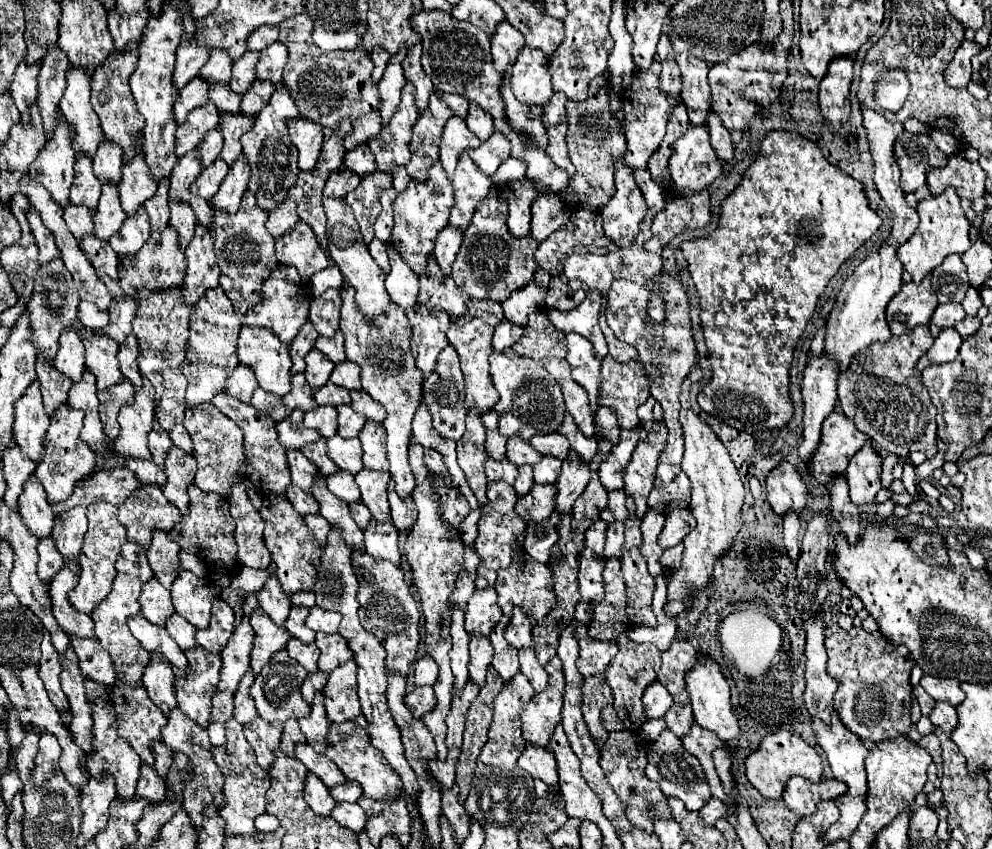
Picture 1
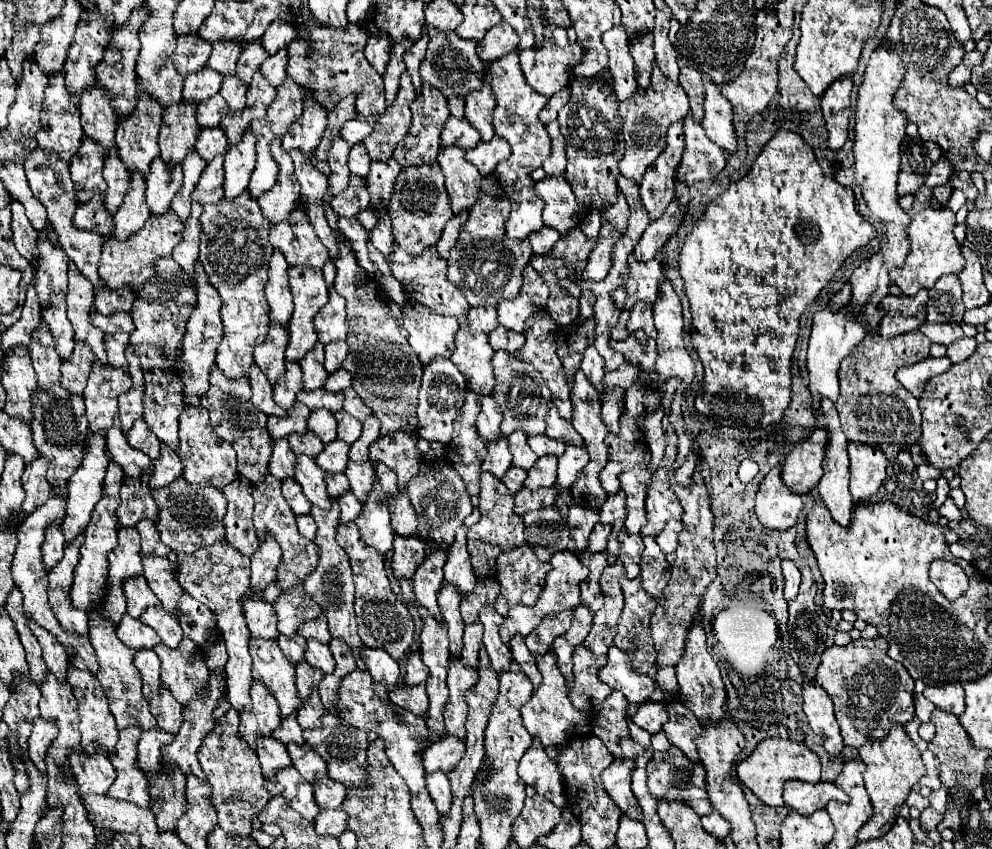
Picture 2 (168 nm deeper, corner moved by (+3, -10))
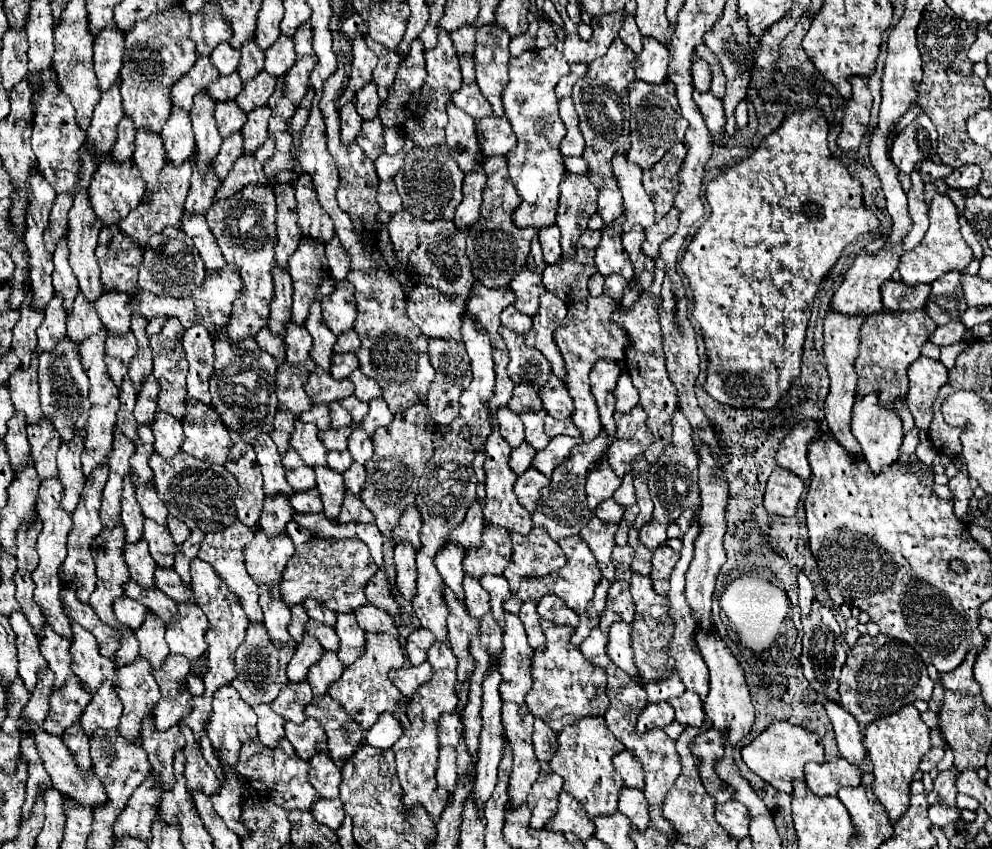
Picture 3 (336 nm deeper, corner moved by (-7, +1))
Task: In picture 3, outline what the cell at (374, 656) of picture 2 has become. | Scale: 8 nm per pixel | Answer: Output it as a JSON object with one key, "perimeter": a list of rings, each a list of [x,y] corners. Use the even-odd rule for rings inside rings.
{"perimeter":[[[369,603],[355,609],[355,617],[357,617],[359,627],[369,633],[391,633],[393,637],[399,637],[399,631],[391,623],[391,617],[385,611],[381,611]]]}

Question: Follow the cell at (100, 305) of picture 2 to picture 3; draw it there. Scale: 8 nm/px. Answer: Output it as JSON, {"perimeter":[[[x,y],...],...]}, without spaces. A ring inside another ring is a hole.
{"perimeter":[[[117,225],[101,229],[95,255],[101,267],[103,287],[121,289],[123,293],[135,291],[143,249],[139,249],[129,237],[121,235]]]}

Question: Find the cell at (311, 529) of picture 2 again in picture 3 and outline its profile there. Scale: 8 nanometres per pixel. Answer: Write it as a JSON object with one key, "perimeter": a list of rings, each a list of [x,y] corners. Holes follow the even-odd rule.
{"perimeter":[[[317,489],[295,493],[289,501],[297,513],[321,513],[323,511],[323,503],[319,501]]]}

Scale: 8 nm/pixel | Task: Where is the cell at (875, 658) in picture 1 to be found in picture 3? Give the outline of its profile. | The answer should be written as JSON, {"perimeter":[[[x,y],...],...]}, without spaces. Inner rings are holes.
{"perimeter":[[[883,633],[877,637],[861,635],[855,647],[851,647],[849,659],[839,677],[839,701],[843,709],[847,709],[859,721],[861,727],[871,725],[881,717],[889,717],[917,699],[929,701],[931,693],[933,681],[929,679],[927,667],[917,651],[903,641],[889,641],[889,637]]]}

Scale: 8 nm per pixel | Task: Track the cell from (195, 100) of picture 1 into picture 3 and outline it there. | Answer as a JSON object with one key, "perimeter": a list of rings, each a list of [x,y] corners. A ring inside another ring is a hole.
{"perimeter":[[[221,43],[213,53],[211,53],[211,63],[217,67],[221,77],[231,75],[237,65],[239,65],[239,51],[235,51],[229,43]]]}

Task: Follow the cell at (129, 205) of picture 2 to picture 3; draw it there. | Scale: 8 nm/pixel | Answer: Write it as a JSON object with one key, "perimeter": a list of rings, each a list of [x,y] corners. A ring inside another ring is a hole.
{"perimeter":[[[139,129],[135,137],[133,161],[145,181],[145,195],[141,203],[147,203],[155,189],[159,189],[159,173],[165,163],[165,149],[161,137],[157,133],[151,133],[149,129]]]}

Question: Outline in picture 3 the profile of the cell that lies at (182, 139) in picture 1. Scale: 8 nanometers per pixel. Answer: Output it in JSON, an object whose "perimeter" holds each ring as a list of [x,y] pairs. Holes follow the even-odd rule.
{"perimeter":[[[231,73],[227,77],[219,77],[215,83],[211,83],[211,89],[207,89],[207,95],[213,101],[231,101],[237,97],[239,89],[243,89],[243,83],[239,79],[239,73]]]}

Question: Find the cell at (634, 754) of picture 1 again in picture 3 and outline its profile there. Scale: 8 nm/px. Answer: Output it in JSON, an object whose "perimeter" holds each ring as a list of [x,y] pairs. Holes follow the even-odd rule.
{"perimeter":[[[621,751],[619,755],[615,755],[613,757],[613,767],[623,777],[625,787],[643,789],[643,767],[639,765],[639,761],[631,753]]]}

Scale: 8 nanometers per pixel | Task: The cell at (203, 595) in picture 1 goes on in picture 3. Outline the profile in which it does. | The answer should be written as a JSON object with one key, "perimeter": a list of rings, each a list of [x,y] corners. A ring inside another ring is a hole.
{"perimeter":[[[145,519],[145,529],[143,529],[143,539],[149,543],[149,551],[155,559],[155,563],[159,567],[171,569],[173,567],[173,557],[175,557],[175,549],[177,545],[171,539],[171,533],[157,525],[155,521]]]}

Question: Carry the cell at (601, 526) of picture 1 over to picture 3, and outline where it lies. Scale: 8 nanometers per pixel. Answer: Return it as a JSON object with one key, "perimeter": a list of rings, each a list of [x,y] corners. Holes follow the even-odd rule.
{"perimeter":[[[607,499],[607,501],[603,501],[599,507],[597,507],[597,517],[601,519],[601,521],[611,521],[611,523],[619,523],[621,521],[621,517],[623,517],[623,507],[621,505],[617,505],[613,499]]]}

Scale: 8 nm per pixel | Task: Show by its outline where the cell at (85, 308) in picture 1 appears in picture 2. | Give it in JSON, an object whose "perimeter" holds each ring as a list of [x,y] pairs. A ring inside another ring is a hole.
{"perimeter":[[[93,312],[91,320],[93,320],[93,326],[101,328],[107,334],[113,334],[113,332],[127,332],[127,334],[131,334],[133,328],[135,328],[133,316],[129,312],[113,312],[109,316]]]}

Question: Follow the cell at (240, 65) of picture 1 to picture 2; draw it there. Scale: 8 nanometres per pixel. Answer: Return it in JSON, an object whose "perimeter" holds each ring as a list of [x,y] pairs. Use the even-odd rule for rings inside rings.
{"perimeter":[[[253,40],[253,42],[245,42],[243,44],[243,52],[239,56],[237,62],[237,76],[241,76],[241,80],[245,80],[245,84],[249,84],[253,72],[265,62],[269,54],[265,52],[261,40]]]}

